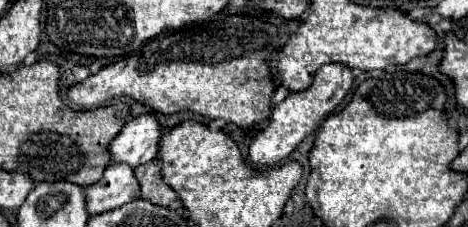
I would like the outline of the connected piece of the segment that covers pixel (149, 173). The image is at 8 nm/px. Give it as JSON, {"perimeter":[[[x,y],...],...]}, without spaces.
{"perimeter":[[[152,160],[150,164],[138,166],[136,168],[136,176],[138,182],[142,186],[142,198],[150,200],[154,204],[160,206],[170,206],[172,202],[178,200],[178,194],[162,180],[162,162],[160,160]]]}

